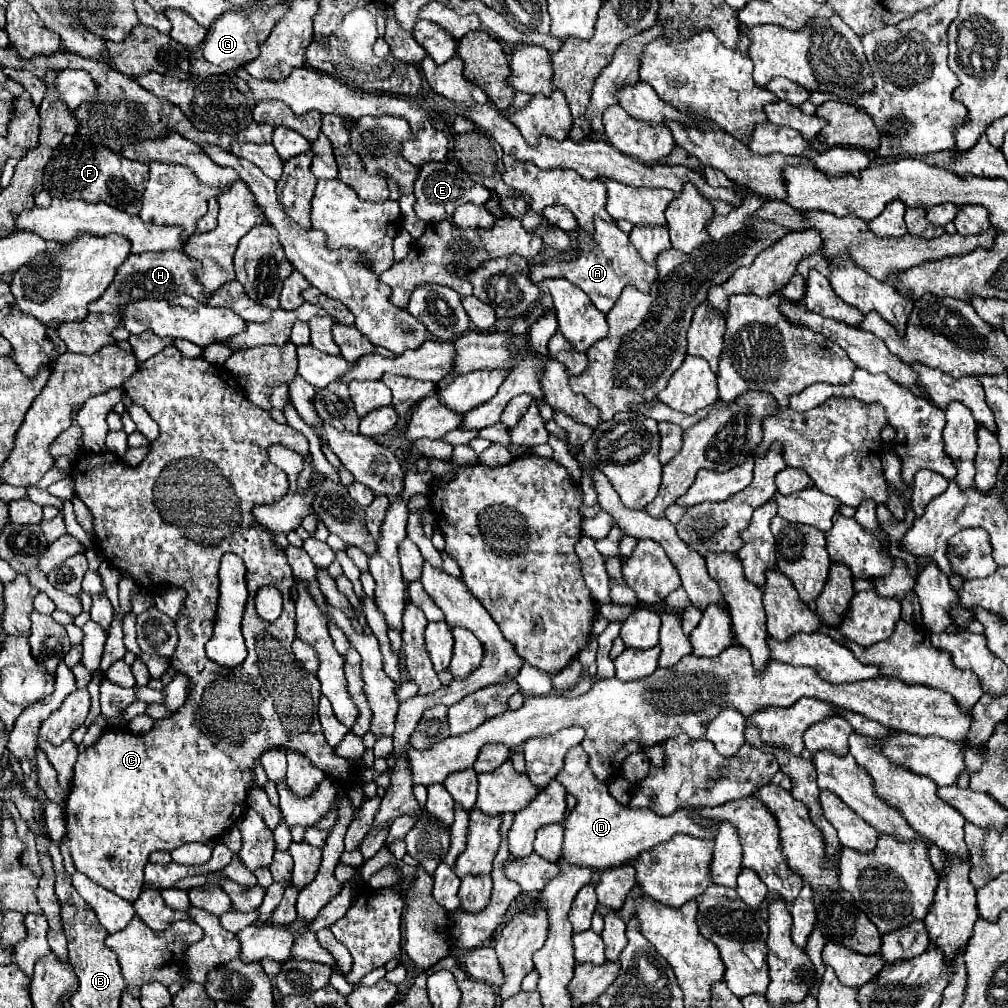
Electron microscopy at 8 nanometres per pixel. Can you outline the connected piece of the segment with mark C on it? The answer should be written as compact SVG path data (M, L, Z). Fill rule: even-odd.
M167 346L147 362L141 362L137 374L123 382L123 390L159 424L161 434L151 444L151 452L135 468L127 466L111 452L83 454L77 458L71 472L75 494L95 516L95 538L101 554L119 570L127 570L141 584L171 584L187 590L183 610L177 618L179 644L171 658L173 668L191 680L187 702L171 718L157 720L145 734L105 730L93 746L83 748L75 764L73 788L65 806L67 836L71 838L75 868L129 902L141 894L143 866L151 852L171 852L187 842L207 844L241 820L247 808L247 790L253 780L253 760L269 746L305 754L319 770L341 784L351 784L355 778L353 764L337 758L323 736L317 714L321 696L319 680L301 666L291 650L297 638L291 566L283 550L275 548L273 536L257 526L251 514L255 504L273 504L289 490L287 474L271 462L267 448L283 444L299 454L309 454L309 442L301 432L277 424L267 410L251 404L229 370L223 366L203 366L203 362L203 358L183 358L175 346ZM227 552L235 552L243 558L249 590L241 622L249 654L245 662L235 668L223 668L205 654L205 642L213 634L219 598L219 562ZM265 584L275 584L283 594L283 612L273 622L265 622L255 612L255 594Z

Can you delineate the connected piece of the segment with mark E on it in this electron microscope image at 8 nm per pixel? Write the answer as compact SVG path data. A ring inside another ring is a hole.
M427 162L421 166L419 176L415 180L415 214L425 220L427 224L433 222L441 222L453 216L453 212L457 210L457 206L463 206L467 202L473 204L485 204L489 200L489 190L485 186L475 184L469 174L465 174L465 170L461 170L459 166L455 166L453 162Z

